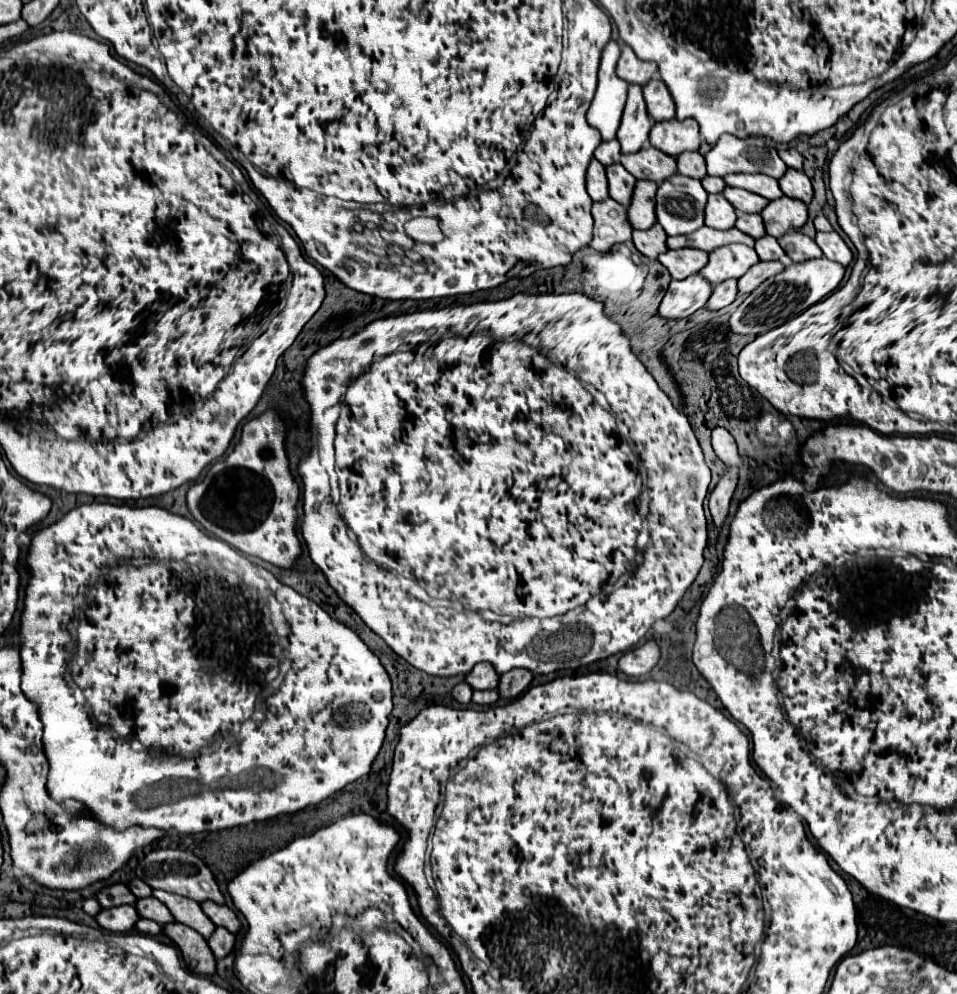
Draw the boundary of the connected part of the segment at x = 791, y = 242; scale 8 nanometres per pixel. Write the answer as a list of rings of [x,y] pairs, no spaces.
[[[798,230],[786,232],[778,242],[792,262],[804,262],[804,260],[812,260],[812,258],[822,256],[820,246],[814,244],[812,238],[808,238],[806,234],[802,234]]]

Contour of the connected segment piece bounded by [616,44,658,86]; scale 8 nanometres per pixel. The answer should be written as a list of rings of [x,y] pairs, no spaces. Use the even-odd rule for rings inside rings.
[[[620,44],[620,50],[622,50],[622,56],[620,56],[618,66],[616,66],[618,78],[626,80],[628,84],[640,84],[640,86],[650,82],[650,78],[658,70],[656,64],[636,60],[636,54],[626,44]]]

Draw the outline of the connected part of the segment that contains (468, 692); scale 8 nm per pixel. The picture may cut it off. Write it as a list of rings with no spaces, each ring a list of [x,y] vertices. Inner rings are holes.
[[[462,682],[462,684],[456,684],[454,688],[452,688],[452,698],[458,702],[458,704],[470,704],[470,696],[472,696],[472,688],[466,684],[466,682]]]

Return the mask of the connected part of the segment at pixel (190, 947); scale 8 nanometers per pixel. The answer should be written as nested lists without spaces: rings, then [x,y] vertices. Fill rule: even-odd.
[[[172,922],[172,924],[164,926],[164,934],[180,948],[182,958],[190,972],[196,972],[196,974],[214,974],[216,972],[214,954],[210,952],[206,940],[200,934],[196,934],[192,928]]]

